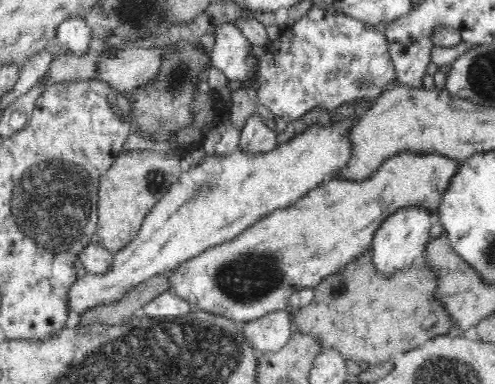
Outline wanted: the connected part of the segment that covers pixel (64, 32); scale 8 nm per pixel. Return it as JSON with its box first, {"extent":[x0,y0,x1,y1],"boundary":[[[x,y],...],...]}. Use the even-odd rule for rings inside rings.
{"extent":[55,17,93,53],"boundary":[[[84,17],[66,18],[58,25],[55,38],[64,49],[82,53],[88,50],[93,38],[92,29],[85,22]]]}

